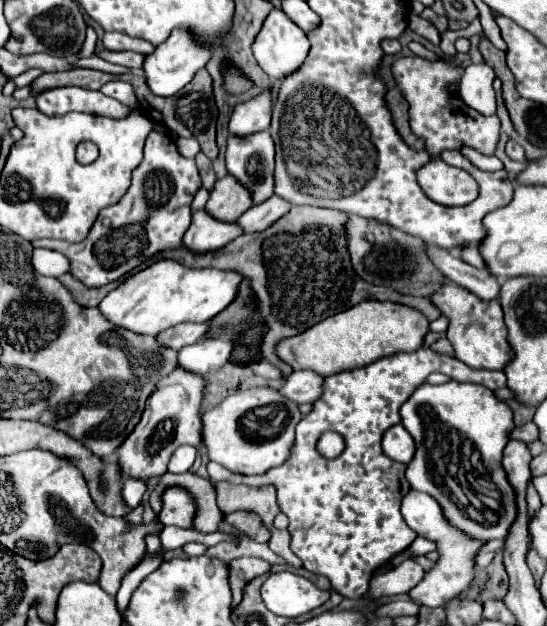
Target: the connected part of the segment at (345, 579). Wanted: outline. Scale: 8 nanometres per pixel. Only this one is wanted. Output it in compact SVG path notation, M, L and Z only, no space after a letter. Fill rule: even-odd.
M430 348L398 352L368 366L328 376L312 412L298 422L296 440L282 466L262 476L240 476L210 462L208 478L214 486L218 482L246 484L252 488L274 486L278 506L290 520L290 548L302 560L304 568L326 576L332 592L340 592L344 598L360 598L368 590L374 570L386 566L416 538L416 532L400 516L400 502L410 490L402 472L406 464L384 456L380 440L392 424L400 422L398 410L402 400L418 384L426 382L432 372L442 372L458 382L482 384L490 390L506 386L502 370L474 370L458 358L438 354ZM328 430L338 432L346 442L344 452L334 460L324 458L316 450L318 438Z

